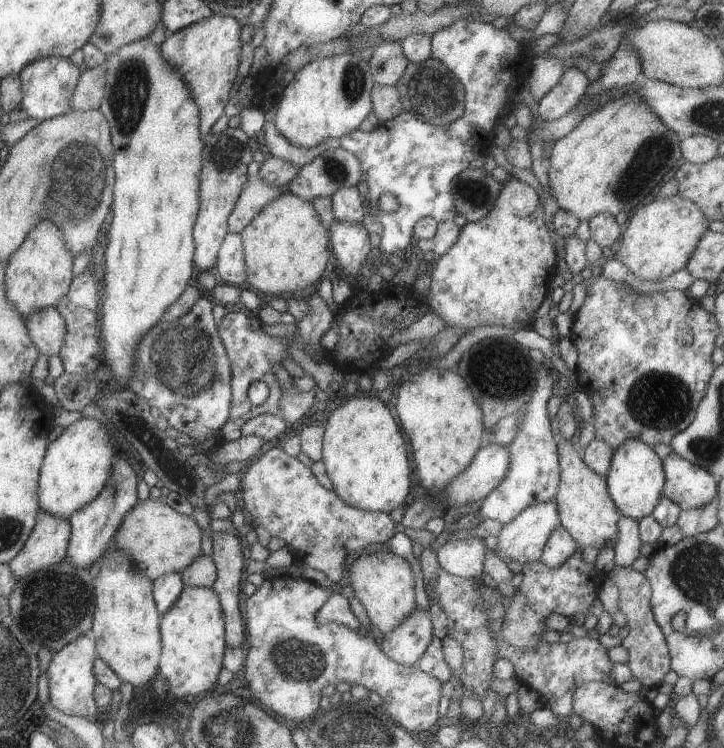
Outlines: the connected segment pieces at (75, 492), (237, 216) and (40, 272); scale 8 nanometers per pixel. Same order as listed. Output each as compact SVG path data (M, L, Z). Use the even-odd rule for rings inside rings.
M82 417L67 426L62 434L47 446L47 451L39 474L40 508L53 515L70 518L79 508L86 506L106 486L117 457L116 436L102 422L94 418Z
M258 177L250 178L242 189L238 202L229 216L227 227L230 233L241 233L242 229L280 193L286 191Z
M41 220L28 231L22 244L9 256L5 274L5 291L9 303L15 306L24 320L31 312L55 307L69 291L74 275L74 258L67 247L65 234L51 220Z

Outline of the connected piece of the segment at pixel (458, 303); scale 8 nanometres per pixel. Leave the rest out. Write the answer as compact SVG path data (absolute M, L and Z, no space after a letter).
M510 177L501 184L496 202L486 216L467 222L448 252L434 259L436 267L431 285L423 294L425 309L434 309L447 322L447 327L508 326L514 322L528 322L528 317L538 310L551 288L551 280L557 270L557 252L538 192L528 183Z

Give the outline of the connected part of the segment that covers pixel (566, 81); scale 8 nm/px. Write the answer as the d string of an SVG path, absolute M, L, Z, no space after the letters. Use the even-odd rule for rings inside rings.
M567 64L561 79L538 103L539 116L545 121L562 118L577 108L590 82L577 65Z

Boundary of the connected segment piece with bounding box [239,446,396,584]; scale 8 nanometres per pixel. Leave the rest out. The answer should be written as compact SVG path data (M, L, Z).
M276 446L268 451L264 451L262 456L250 459L245 465L246 467L243 468L240 475L241 486L239 496L242 496L241 498L244 499L244 511L248 515L248 521L254 526L262 526L262 528L266 528L272 537L278 536L278 538L285 540L286 546L292 546L292 548L294 548L296 562L303 563L303 565L310 566L310 568L316 568L316 570L322 570L322 572L324 572L324 574L336 584L338 584L342 576L347 572L350 560L354 556L362 554L368 544L384 544L384 542L387 542L392 536L394 536L394 525L396 524L392 520L390 514L387 512L365 511L346 504L332 489L327 490L322 484L320 484L310 470L310 467L304 466L298 457L288 455L282 447Z

